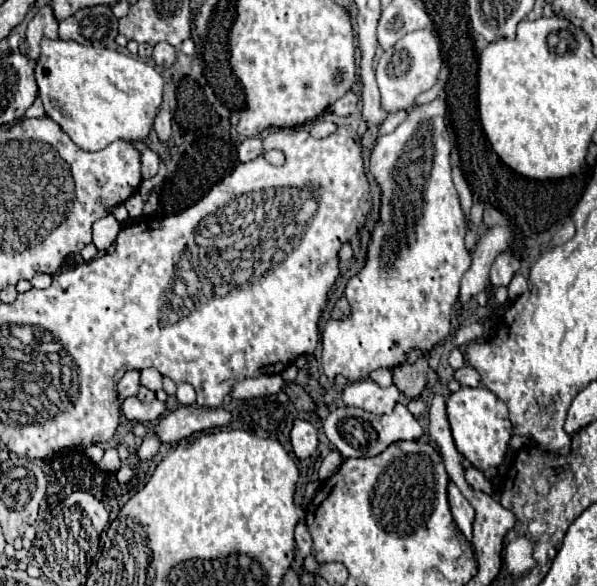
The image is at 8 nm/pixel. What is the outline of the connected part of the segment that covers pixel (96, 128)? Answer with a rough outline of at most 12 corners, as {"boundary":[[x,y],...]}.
{"boundary":[[43,39],[45,113],[83,151],[145,141],[151,65]]}

